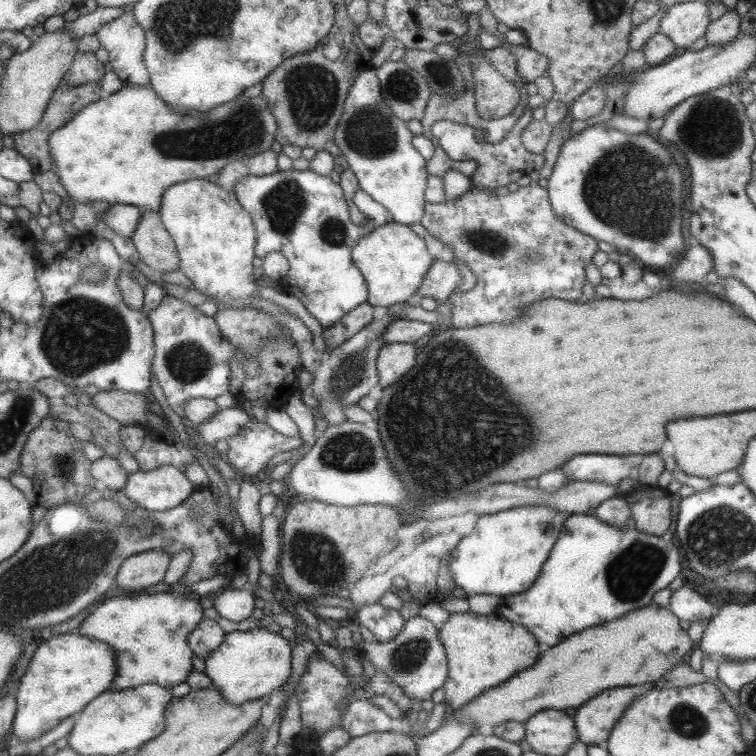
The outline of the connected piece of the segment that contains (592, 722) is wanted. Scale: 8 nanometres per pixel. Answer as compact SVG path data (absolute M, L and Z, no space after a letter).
M653 684L611 688L581 704L573 716L577 738L588 745L604 745L609 731L623 714L625 706L629 706L637 694L643 695L651 688Z

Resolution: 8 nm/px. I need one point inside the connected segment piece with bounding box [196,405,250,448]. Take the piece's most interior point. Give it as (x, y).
(226, 422)

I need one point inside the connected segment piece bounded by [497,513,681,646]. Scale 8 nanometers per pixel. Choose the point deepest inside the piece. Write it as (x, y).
(595, 572)

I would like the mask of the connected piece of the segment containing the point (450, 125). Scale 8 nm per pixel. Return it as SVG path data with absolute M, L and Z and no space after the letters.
M525 106L525 110L515 121L513 128L505 134L505 138L497 144L485 142L478 136L474 129L457 124L449 120L437 120L431 124L431 134L437 139L437 143L443 149L444 154L453 161L473 160L478 166L470 176L471 186L492 191L497 186L506 186L510 172L519 172L523 176L533 170L539 170L543 166L543 158L539 154L532 154L521 144L520 134L526 124L532 121L532 109Z

